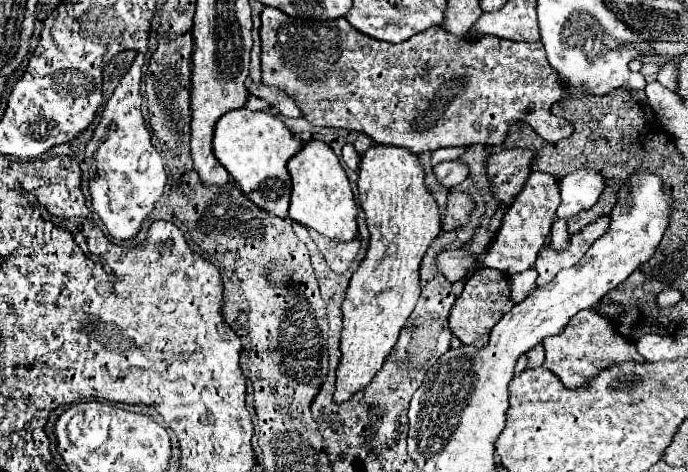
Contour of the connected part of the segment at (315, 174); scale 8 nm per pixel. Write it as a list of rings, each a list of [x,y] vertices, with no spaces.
[[[307,141],[299,153],[295,153],[287,163],[293,193],[289,217],[301,225],[313,227],[321,235],[335,241],[351,241],[357,233],[357,205],[353,201],[353,193],[349,187],[349,179],[345,169],[341,167],[333,149],[323,141]]]

